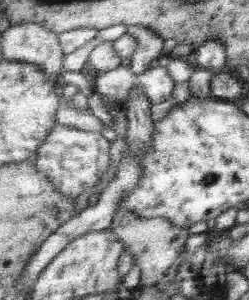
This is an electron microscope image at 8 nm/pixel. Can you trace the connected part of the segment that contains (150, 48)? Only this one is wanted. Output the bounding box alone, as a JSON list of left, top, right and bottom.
[128,25,166,74]

